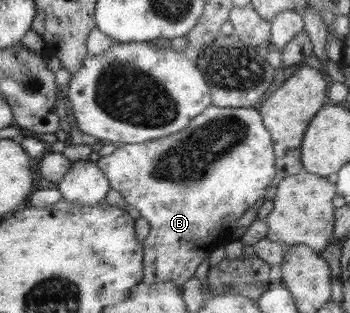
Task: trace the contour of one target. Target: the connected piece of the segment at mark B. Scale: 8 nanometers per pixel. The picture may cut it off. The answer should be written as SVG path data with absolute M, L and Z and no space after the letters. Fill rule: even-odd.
M215 105L209 106L209 110L201 112L197 118L193 118L193 122L185 130L181 130L181 132L177 132L173 136L156 138L135 144L120 145L113 153L99 157L95 162L96 166L99 170L103 171L104 176L110 183L110 187L121 194L121 197L127 204L137 208L140 216L149 223L149 235L142 242L144 246L144 275L142 276L142 283L150 285L171 281L177 283L181 288L189 278L194 276L198 264L201 264L205 259L209 259L209 254L213 250L217 250L219 246L225 246L229 241L237 240L234 239L233 232L238 228L232 229L228 224L232 224L236 219L241 218L242 214L246 214L246 210L252 204L255 204L260 198L267 196L267 192L269 192L267 184L273 182L276 174L276 169L274 168L275 159L276 156L269 131L265 128L263 119L259 116L257 110L253 110L253 108L219 108L219 106ZM216 228L218 228L218 234L214 236L213 232Z

